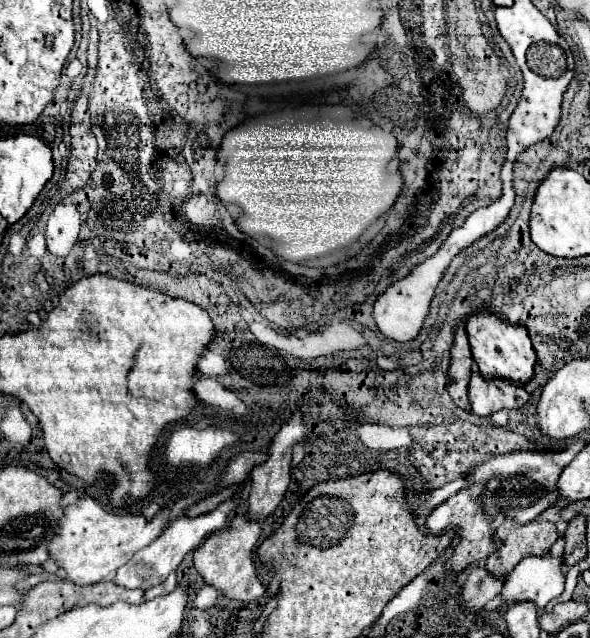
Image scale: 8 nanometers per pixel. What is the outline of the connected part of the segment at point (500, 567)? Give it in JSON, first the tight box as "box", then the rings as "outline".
{"box":[485,518,559,576],"outline":[[[505,518],[495,530],[495,536],[501,544],[487,558],[485,568],[495,576],[507,576],[525,556],[549,552],[559,534],[553,522],[535,520],[529,524],[515,524],[515,520]]]}

